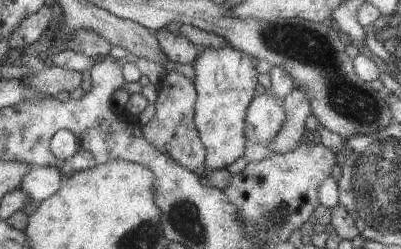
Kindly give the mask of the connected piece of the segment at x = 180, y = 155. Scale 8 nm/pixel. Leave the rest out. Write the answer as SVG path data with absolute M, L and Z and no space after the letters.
M169 71L161 80L161 90L154 102L154 113L143 124L143 137L156 150L167 154L185 169L195 172L197 175L205 175L208 172L206 166L207 150L198 136L195 125L195 101L198 100L198 91L195 82L183 75Z

